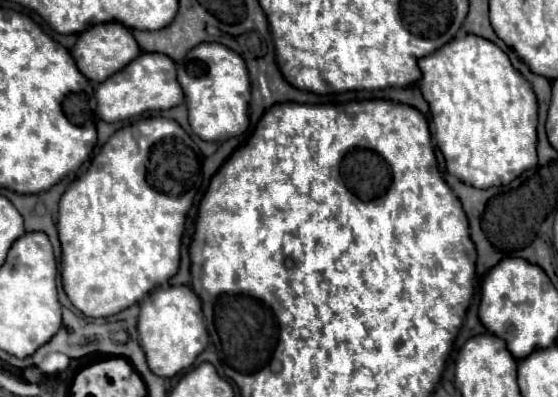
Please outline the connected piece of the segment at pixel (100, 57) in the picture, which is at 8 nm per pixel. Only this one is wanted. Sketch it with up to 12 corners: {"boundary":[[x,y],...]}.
{"boundary":[[99,23],[71,51],[95,83],[133,61],[139,49],[123,23]]}

